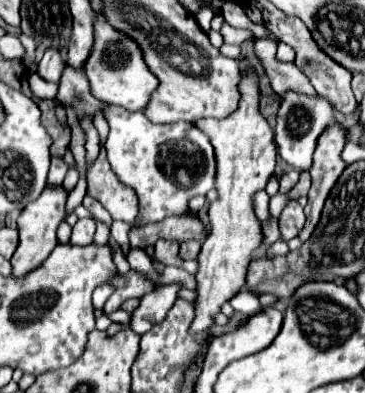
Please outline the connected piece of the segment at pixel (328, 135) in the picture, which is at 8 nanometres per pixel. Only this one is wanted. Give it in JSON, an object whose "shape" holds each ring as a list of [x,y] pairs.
{"shape":[[[341,123],[329,125],[317,141],[317,149],[313,155],[313,165],[311,165],[313,185],[309,189],[309,203],[305,207],[307,223],[303,231],[299,233],[301,241],[307,241],[311,237],[319,221],[327,193],[333,189],[335,181],[339,179],[339,173],[343,173],[343,169],[347,167],[347,163],[341,159],[343,145],[345,145],[345,129]]]}

